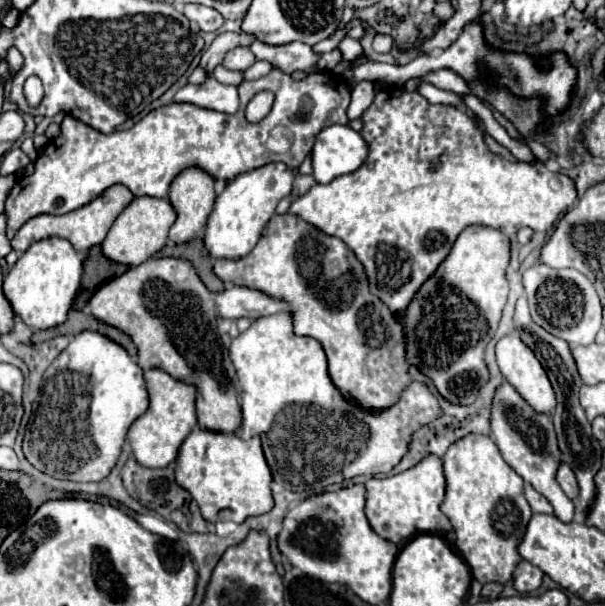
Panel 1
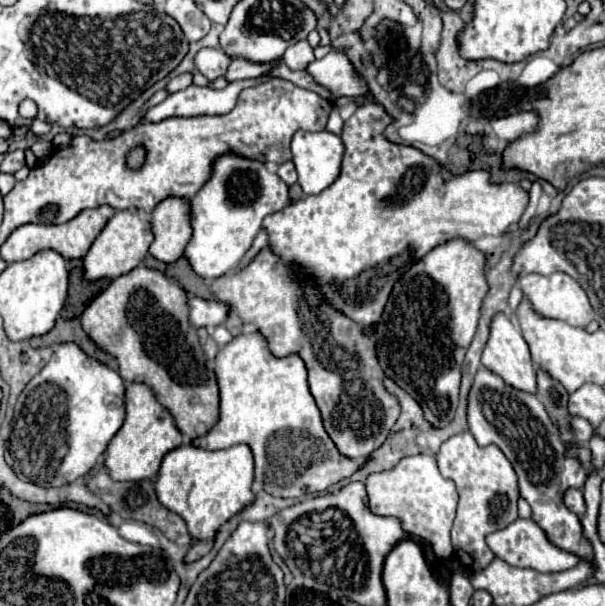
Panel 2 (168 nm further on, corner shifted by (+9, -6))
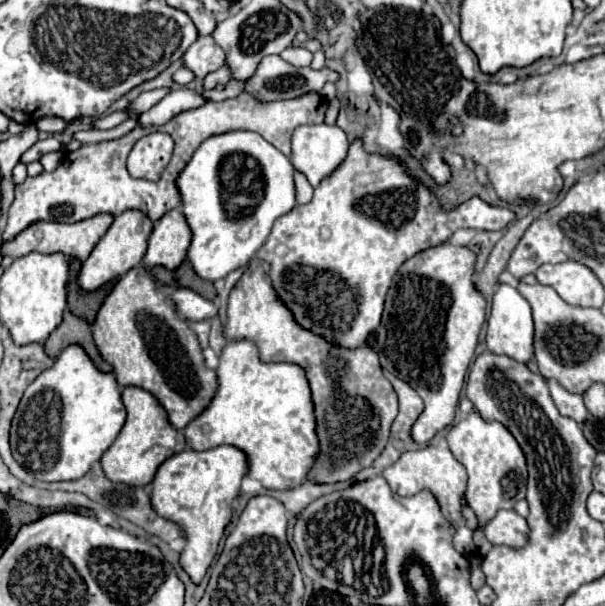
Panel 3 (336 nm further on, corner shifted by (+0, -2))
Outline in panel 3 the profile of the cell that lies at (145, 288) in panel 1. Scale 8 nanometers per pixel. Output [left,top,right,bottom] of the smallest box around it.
[93,265,217,431]

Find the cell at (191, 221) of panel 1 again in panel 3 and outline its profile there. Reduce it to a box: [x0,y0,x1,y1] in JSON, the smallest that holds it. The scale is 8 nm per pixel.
[145,209,191,269]

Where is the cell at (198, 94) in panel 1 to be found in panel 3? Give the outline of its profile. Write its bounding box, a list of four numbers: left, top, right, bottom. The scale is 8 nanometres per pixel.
[139,87,209,127]

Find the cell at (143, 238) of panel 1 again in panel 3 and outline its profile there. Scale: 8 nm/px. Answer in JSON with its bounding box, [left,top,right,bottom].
[79,209,153,291]

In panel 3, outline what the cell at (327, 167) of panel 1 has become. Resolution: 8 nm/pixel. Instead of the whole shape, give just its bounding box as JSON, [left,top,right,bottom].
[291,123,349,187]

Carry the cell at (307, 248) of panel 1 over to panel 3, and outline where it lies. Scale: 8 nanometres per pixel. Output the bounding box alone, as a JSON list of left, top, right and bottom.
[225,263,399,483]

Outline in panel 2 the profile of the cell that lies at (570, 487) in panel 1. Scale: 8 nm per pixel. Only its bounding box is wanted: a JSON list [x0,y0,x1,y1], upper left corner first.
[564,491,586,515]

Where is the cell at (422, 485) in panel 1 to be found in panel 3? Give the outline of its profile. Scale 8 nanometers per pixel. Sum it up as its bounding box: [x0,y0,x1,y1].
[383,445,475,555]

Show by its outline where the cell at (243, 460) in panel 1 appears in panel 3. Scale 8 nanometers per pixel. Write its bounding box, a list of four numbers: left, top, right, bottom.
[151,445,247,583]

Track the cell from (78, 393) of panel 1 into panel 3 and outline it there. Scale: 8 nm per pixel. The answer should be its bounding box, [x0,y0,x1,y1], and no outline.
[11,345,127,481]

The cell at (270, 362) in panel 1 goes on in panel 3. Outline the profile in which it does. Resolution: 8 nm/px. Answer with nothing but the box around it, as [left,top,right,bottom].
[183,339,319,489]

